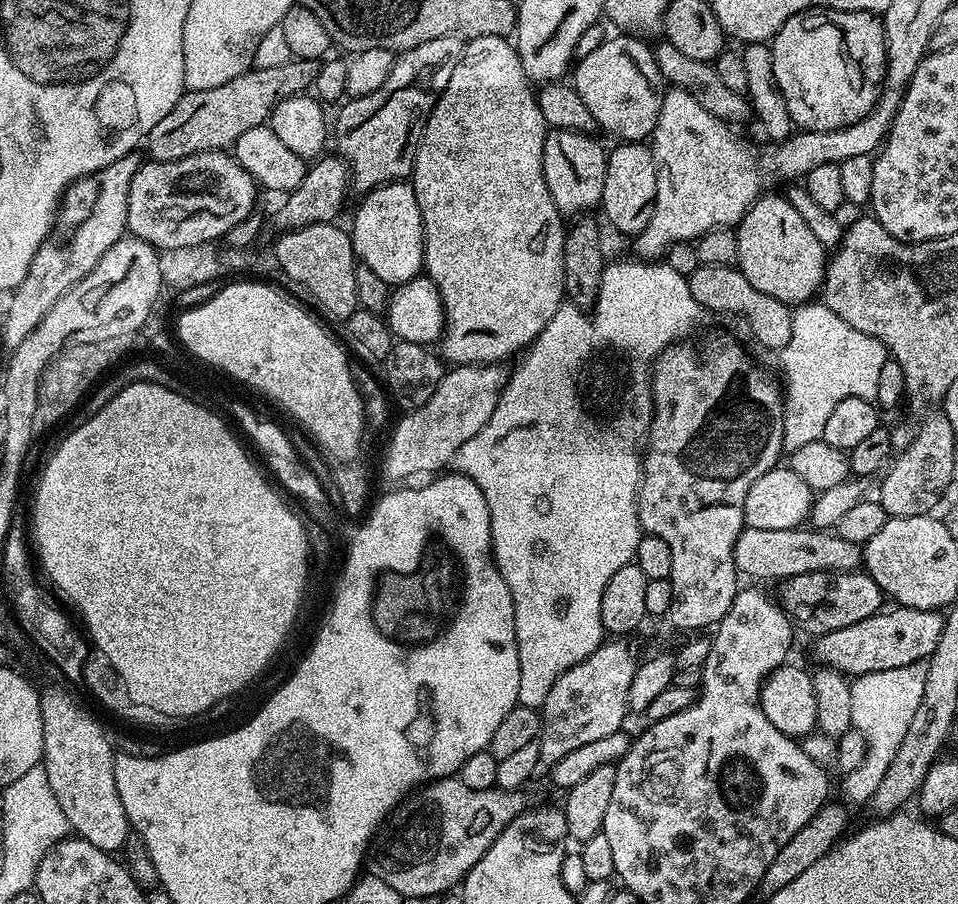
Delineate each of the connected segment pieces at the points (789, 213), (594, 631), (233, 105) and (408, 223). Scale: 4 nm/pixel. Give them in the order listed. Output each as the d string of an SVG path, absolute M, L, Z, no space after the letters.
M765 194L753 202L735 225L735 266L756 290L789 306L807 304L824 283L826 250L788 199L783 195L771 195Z
M631 258L632 260L620 260L617 264L612 262L605 263L604 273L602 274L602 282L598 290L598 298L596 305L589 312L583 308L576 307L571 302L561 304L560 309L554 314L554 318L550 318L550 322L546 322L546 326L542 330L542 334L538 334L538 338L533 340L530 347L523 353L524 361L520 364L520 369L516 373L507 377L502 394L498 398L498 402L494 406L494 410L490 414L490 422L486 422L486 426L482 426L482 430L478 430L478 434L474 434L474 438L470 438L470 442L466 442L458 450L454 461L454 468L459 475L470 478L478 486L478 490L482 490L482 494L486 498L486 506L490 510L490 534L492 535L492 557L496 559L498 570L502 574L502 578L506 582L506 586L510 586L510 594L513 598L514 608L514 630L516 631L516 641L518 642L518 701L525 708L543 709L546 702L546 694L550 694L550 686L554 686L554 682L558 682L558 678L562 674L566 674L566 670L570 670L570 666L578 666L578 662L582 662L590 654L594 654L594 650L600 647L605 639L606 633L602 626L602 590L606 590L606 582L610 582L611 576L617 570L622 570L622 566L633 563L636 559L636 551L638 550L639 540L642 537L640 531L640 523L638 522L638 510L636 509L636 495L640 489L640 478L642 475L642 441L648 435L648 427L652 425L652 365L656 363L658 357L668 348L672 347L677 342L684 342L689 339L688 335L696 328L696 323L700 320L702 309L692 300L690 294L690 286L688 285L688 277L678 274L678 270L674 270L667 262L649 262L639 258Z
M288 58L285 61L285 64L268 64L265 68L253 66L238 74L238 78L230 78L230 82L222 82L222 86L210 90L185 91L174 110L170 110L146 137L146 149L152 155L149 157L165 164L194 154L231 149L246 130L265 123L278 102L307 93L315 85L320 60Z
M411 183L382 184L363 193L361 200L364 201L357 206L356 217L350 227L352 249L356 251L359 263L370 266L370 270L374 270L374 274L378 274L378 278L389 286L405 284L421 275L424 266L424 227Z

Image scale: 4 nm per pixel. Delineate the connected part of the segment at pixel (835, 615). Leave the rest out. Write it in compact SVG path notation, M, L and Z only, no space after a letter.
M863 570L855 572L811 572L798 574L779 585L778 603L789 620L800 624L812 638L830 634L830 630L842 630L842 626L854 626L862 618L870 618L881 611L886 597L880 587Z

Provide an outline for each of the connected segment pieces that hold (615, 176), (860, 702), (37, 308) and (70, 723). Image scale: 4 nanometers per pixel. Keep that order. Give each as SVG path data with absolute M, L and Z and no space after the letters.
M620 142L617 148L607 153L606 182L602 186L599 207L604 208L604 216L620 232L629 238L635 237L650 222L650 214L656 209L656 163L651 147L644 142Z
M923 663L898 666L898 670L878 670L851 681L852 728L862 733L866 741L863 762L843 777L844 792L854 803L867 805L878 782L882 782L886 770L890 770L890 762L894 762L894 754L898 754L898 746L902 746L902 738L906 738L906 730L910 730L918 702L922 702L925 682L926 667Z
M133 154L118 158L118 162L110 162L102 170L98 170L92 176L84 176L81 180L75 180L67 192L56 214L56 223L49 234L44 245L38 250L30 262L30 270L26 272L26 278L11 293L12 301L8 304L8 313L4 316L4 340L9 344L9 349L16 349L31 334L32 331L50 314L50 310L56 302L75 284L82 282L94 266L98 266L98 258L114 246L128 232L128 199L130 198L130 182L134 174L140 168L142 163L141 157Z
M48 688L40 692L40 709L44 739L42 767L50 778L50 790L54 790L58 806L62 806L62 814L66 814L69 829L79 839L90 842L90 846L98 846L98 850L119 853L130 835L130 825L126 818L126 810L122 806L122 798L118 794L118 786L114 786L113 741L111 744L103 726L86 709L79 708L70 693L63 692L60 688Z

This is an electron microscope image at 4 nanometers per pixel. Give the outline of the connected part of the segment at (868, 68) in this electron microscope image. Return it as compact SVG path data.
M831 10L799 12L786 18L784 25L772 37L770 47L774 62L774 78L778 78L778 90L782 90L782 98L786 98L786 110L790 110L790 118L797 129L805 132L833 132L839 128L857 124L876 105L876 100L880 96L884 83L884 67L888 61L886 46L884 45L884 22L879 15L870 12L833 12Z

